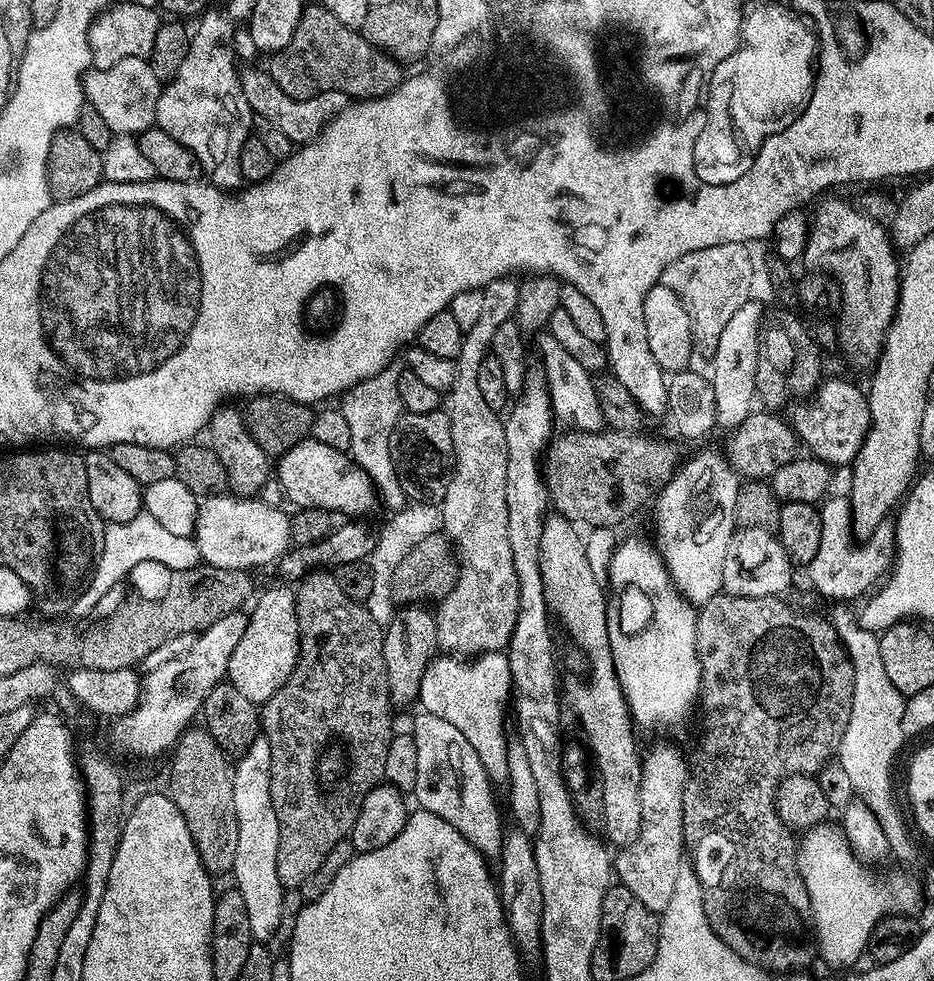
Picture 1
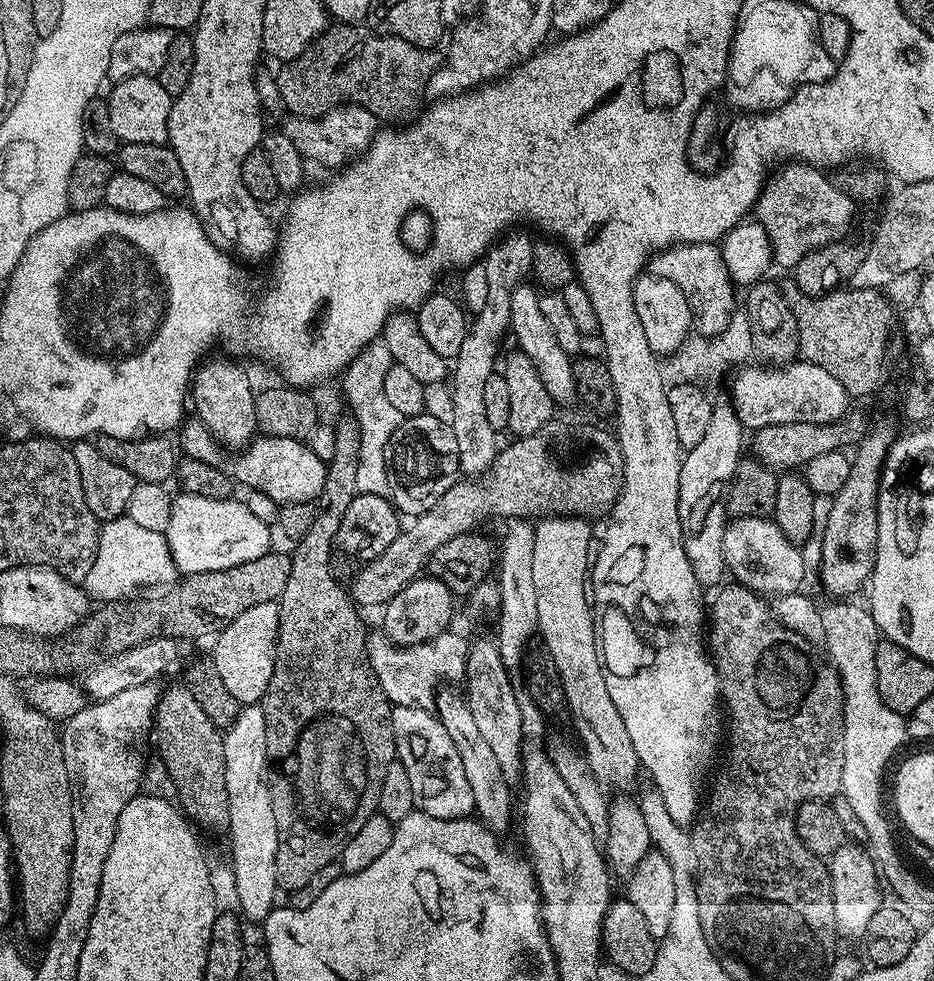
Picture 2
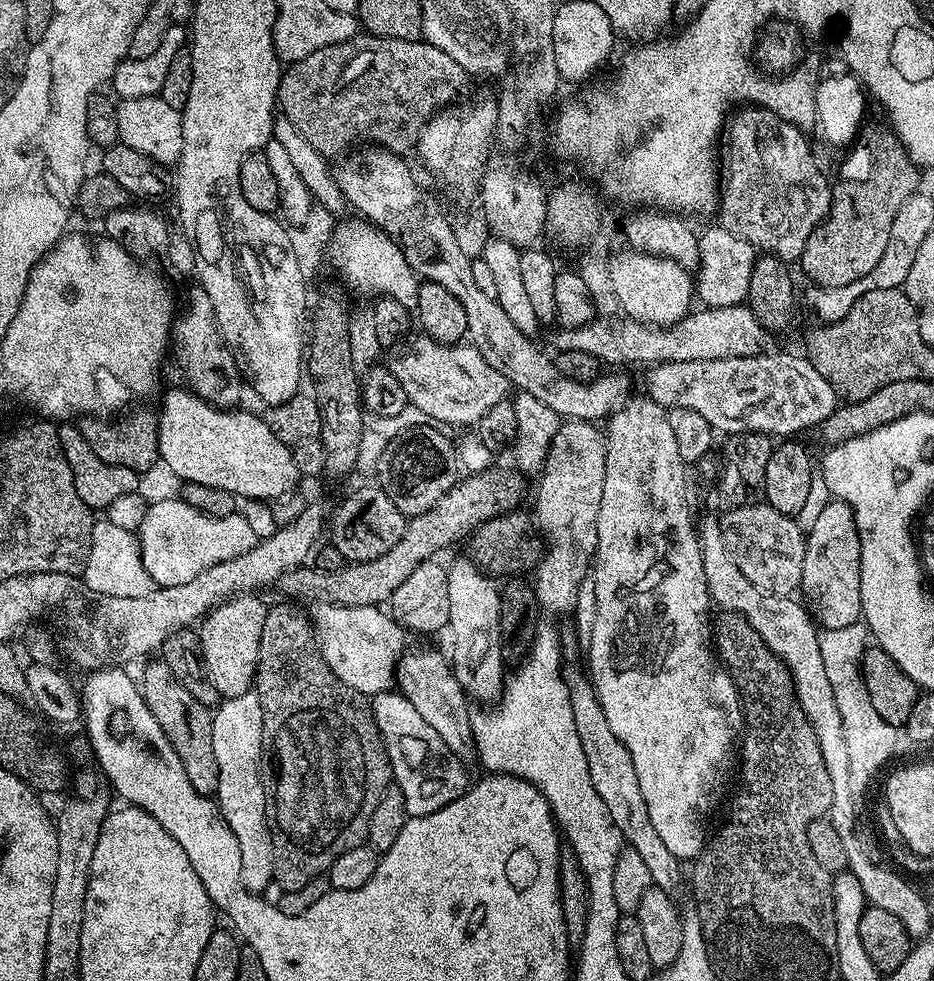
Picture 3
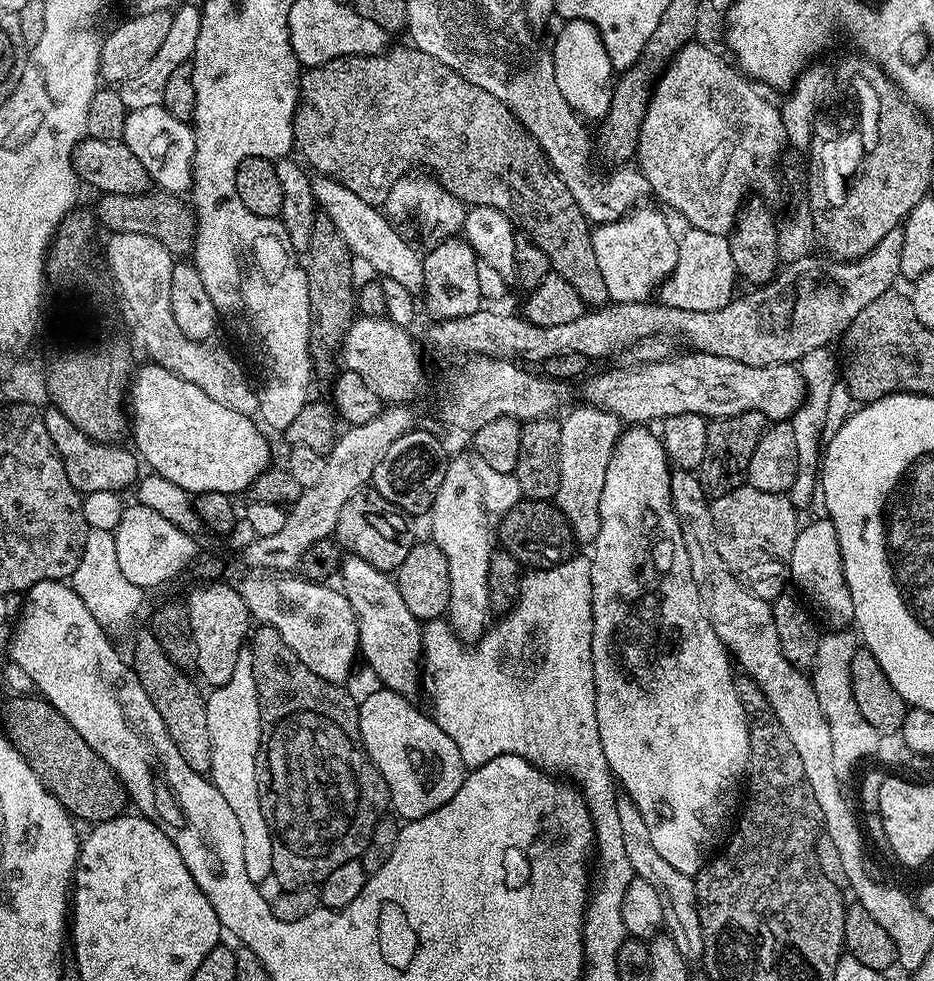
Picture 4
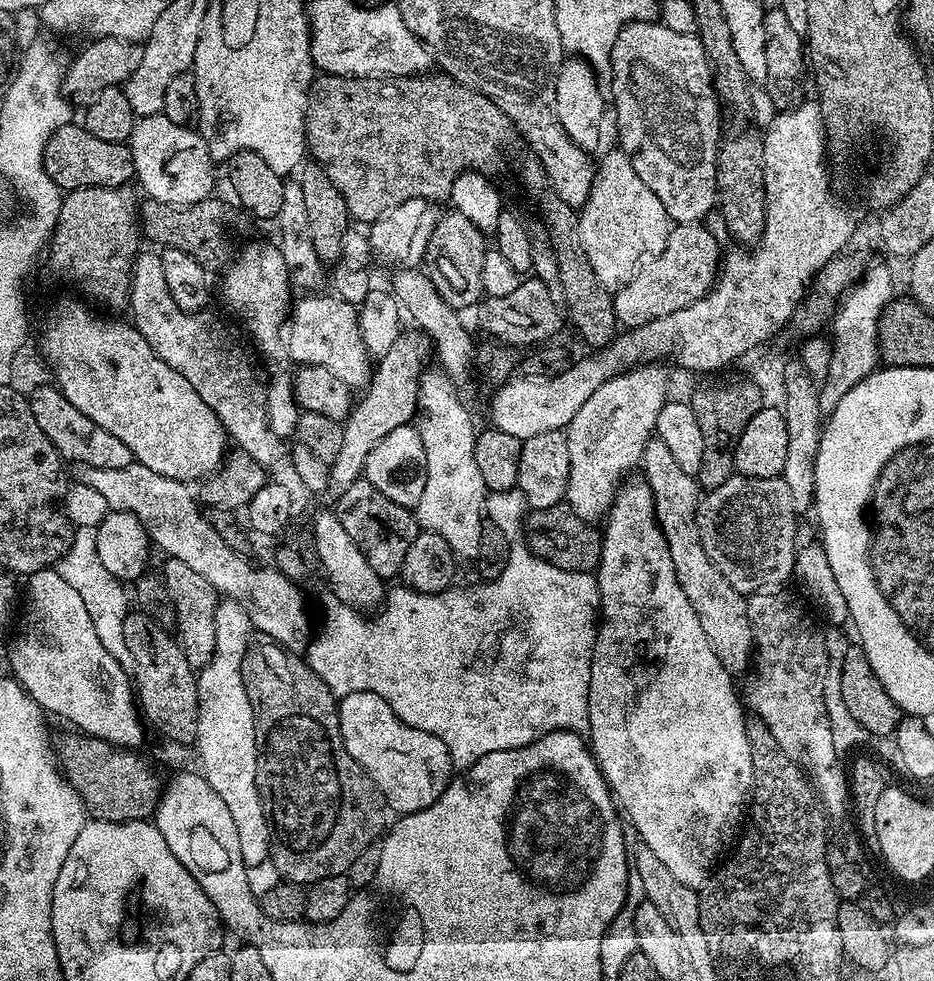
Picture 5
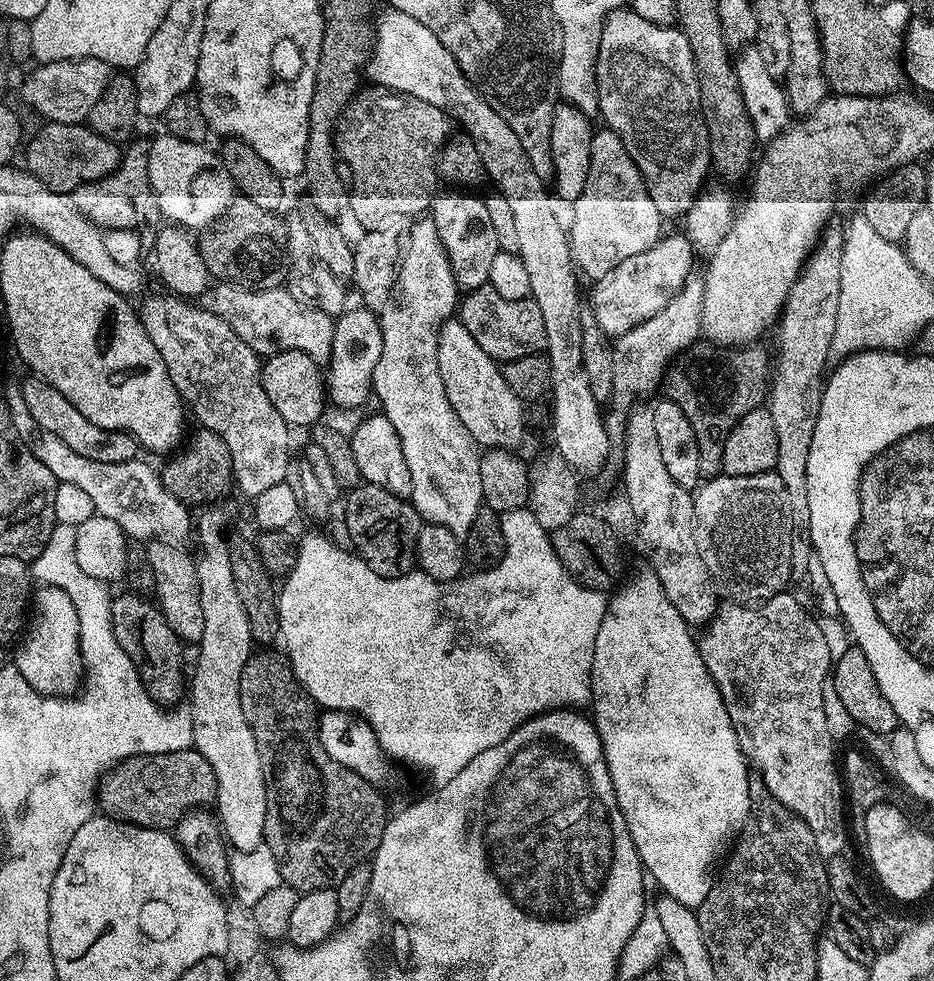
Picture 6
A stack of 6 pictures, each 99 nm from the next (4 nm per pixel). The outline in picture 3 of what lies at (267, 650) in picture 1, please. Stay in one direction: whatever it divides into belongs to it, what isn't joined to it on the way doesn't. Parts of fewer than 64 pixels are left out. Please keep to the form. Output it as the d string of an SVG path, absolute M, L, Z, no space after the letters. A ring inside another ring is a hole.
M236 594L216 605L198 624L198 655L217 697L229 700L248 692L256 678L262 622L269 610L256 594Z

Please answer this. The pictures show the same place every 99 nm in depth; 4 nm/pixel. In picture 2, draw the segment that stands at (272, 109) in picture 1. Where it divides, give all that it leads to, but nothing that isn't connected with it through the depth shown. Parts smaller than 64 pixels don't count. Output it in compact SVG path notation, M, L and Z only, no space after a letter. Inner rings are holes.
M344 104L337 108L331 108L322 116L293 116L285 115L282 120L282 130L286 134L286 138L290 138L290 142L294 142L294 147L298 149L298 154L303 156L305 161L321 164L324 168L332 168L328 170L339 170L349 163L354 157L361 155L365 149L372 144L373 138L379 131L380 121L370 110L360 107L357 104Z

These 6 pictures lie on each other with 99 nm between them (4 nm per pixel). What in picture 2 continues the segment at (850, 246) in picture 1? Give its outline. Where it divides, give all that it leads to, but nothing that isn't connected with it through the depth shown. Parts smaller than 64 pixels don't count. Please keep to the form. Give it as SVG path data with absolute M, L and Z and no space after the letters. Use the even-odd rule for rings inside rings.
M788 162L780 170L776 180L775 176L769 179L761 190L754 216L769 236L773 261L792 270L814 249L843 241L856 216L858 204L842 194L828 174L810 164Z

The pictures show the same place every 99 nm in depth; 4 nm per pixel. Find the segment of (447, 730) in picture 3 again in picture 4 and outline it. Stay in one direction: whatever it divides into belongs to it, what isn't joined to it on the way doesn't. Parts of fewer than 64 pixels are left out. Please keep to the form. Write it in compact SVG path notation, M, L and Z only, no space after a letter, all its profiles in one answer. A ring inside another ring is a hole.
M351 554L341 561L338 576L342 578L341 592L355 612L361 659L366 660L383 687L392 692L413 695L423 657L423 629L416 616L407 609L395 579Z

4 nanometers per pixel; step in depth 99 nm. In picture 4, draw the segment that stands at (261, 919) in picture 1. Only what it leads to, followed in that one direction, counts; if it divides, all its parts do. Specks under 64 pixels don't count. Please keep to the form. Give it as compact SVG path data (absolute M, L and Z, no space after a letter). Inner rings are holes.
M242 654L237 658L234 674L221 688L207 693L206 726L210 726L210 754L212 771L210 779L238 818L242 829L242 859L250 882L260 885L262 878L272 875L274 866L274 842L266 814L262 814L262 802L258 798L258 774L256 755L260 753L260 707L256 683L252 673L252 657Z

